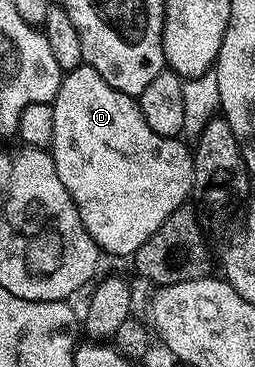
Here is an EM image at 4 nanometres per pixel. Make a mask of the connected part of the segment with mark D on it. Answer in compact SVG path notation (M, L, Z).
M86 64L79 65L77 69L69 69L61 76L56 97L50 104L54 111L54 139L50 152L54 159L54 167L58 171L58 179L62 179L62 187L66 187L66 191L70 191L70 199L74 199L74 207L78 207L78 215L82 219L86 231L90 231L98 248L105 254L113 253L116 257L131 258L138 251L138 247L142 247L142 243L146 243L146 239L150 239L150 235L154 235L154 231L158 231L158 227L162 227L162 223L166 223L166 219L170 219L172 212L189 200L188 192L194 189L192 149L184 146L183 140L175 137L163 137L150 131L150 123L146 123L146 119L142 119L139 100L110 87L110 83L106 83L106 79L102 79L102 75L98 75L98 71L94 71Z

